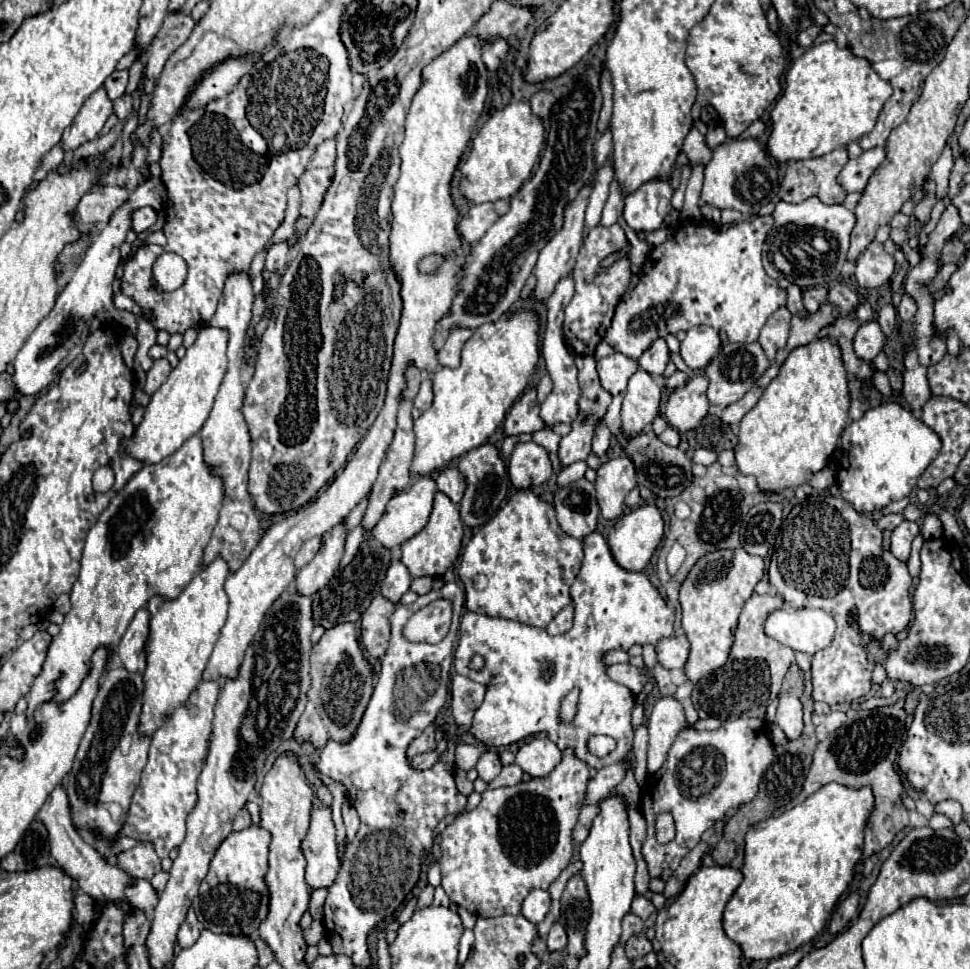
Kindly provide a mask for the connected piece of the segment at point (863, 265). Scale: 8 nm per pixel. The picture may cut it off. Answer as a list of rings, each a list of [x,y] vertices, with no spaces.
[[[871,242],[857,260],[855,276],[863,288],[877,288],[877,286],[887,284],[893,272],[895,272],[893,256],[885,252],[883,244]]]

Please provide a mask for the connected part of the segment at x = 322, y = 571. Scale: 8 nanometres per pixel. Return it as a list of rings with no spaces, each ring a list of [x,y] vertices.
[[[343,520],[321,538],[321,548],[315,554],[315,558],[299,570],[295,578],[297,592],[311,596],[331,580],[331,576],[339,568],[345,548],[345,538],[347,538],[347,524]]]

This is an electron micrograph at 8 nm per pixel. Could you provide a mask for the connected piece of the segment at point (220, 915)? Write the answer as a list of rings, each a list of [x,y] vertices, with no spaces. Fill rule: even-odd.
[[[249,826],[239,832],[231,832],[217,854],[211,860],[209,874],[201,882],[199,896],[193,900],[199,922],[211,932],[231,932],[255,936],[263,916],[267,914],[267,886],[263,884],[263,872],[267,870],[267,844],[271,836],[259,826]]]

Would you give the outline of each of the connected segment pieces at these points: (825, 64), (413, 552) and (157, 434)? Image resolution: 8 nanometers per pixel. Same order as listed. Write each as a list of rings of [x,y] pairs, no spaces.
[[[835,42],[813,46],[791,64],[785,76],[783,94],[771,110],[767,150],[783,164],[817,158],[837,146],[847,146],[871,132],[891,92],[891,84],[877,76],[871,62],[851,56],[849,48],[839,48]]]
[[[437,492],[435,494],[435,502],[433,502],[433,510],[431,510],[431,516],[429,516],[429,522],[425,524],[425,528],[419,534],[409,538],[401,546],[401,552],[403,552],[401,560],[409,568],[413,578],[417,578],[417,576],[443,576],[445,570],[459,556],[461,538],[463,538],[463,522],[461,522],[457,504],[453,504],[447,494]]]
[[[201,328],[195,344],[187,348],[187,354],[171,370],[167,382],[161,384],[161,388],[151,396],[141,424],[129,438],[123,438],[123,442],[119,444],[119,452],[143,464],[157,464],[165,456],[177,452],[187,438],[195,436],[203,428],[211,412],[215,392],[219,390],[219,384],[223,380],[225,368],[227,332],[223,332],[223,328]]]

